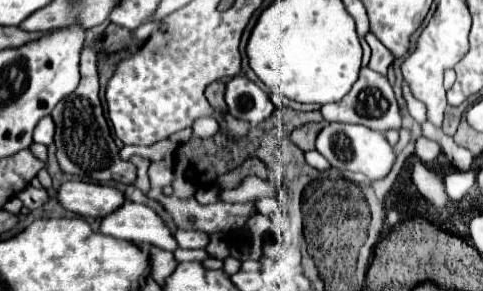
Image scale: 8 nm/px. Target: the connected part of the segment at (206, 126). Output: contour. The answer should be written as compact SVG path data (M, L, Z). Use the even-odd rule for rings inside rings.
M200 118L194 122L192 132L196 138L212 138L218 132L218 124L212 118Z

